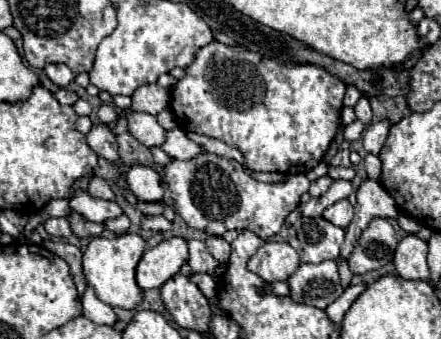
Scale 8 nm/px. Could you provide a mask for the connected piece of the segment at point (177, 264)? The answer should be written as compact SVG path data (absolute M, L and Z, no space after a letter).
M171 236L157 246L145 250L137 266L137 284L143 290L161 288L179 268L189 260L187 240L181 236Z

